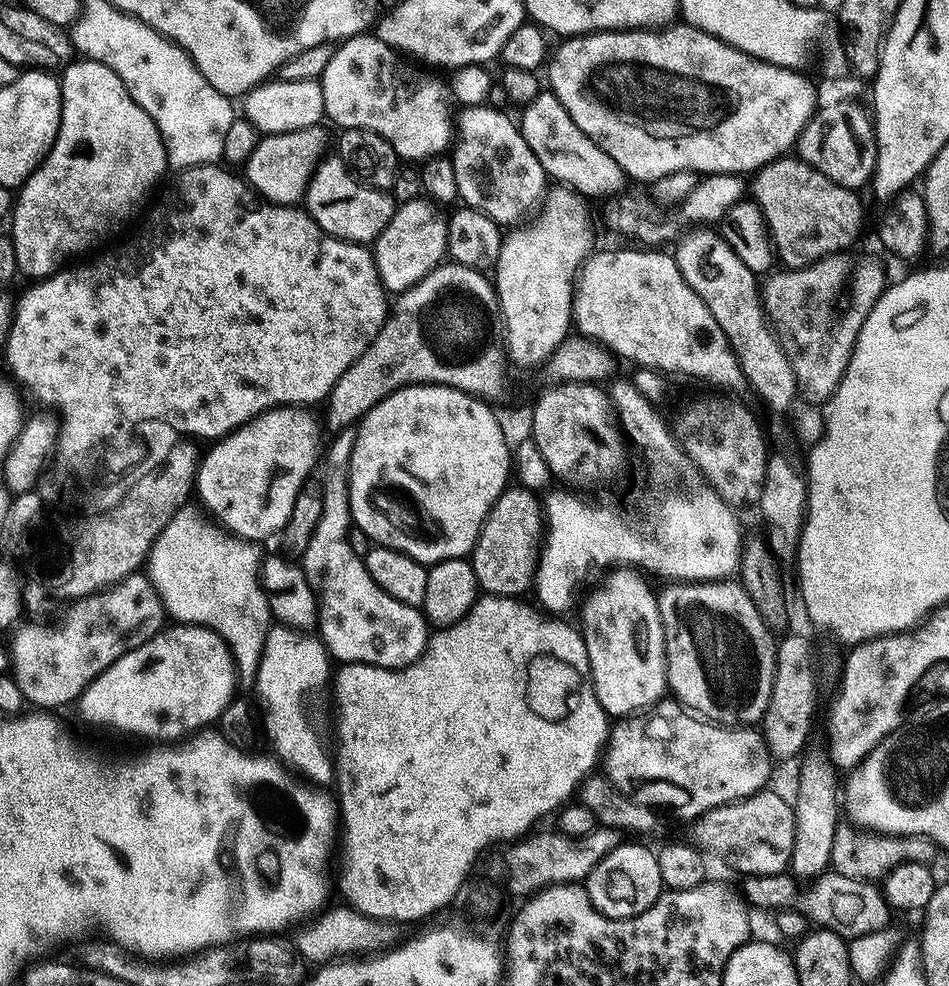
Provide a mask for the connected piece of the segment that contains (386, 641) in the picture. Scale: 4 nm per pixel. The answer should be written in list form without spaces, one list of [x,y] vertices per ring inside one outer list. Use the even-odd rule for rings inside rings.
[[[349,426],[335,433],[332,445],[327,445],[328,473],[322,479],[322,518],[318,518],[318,526],[314,526],[314,534],[310,534],[310,546],[306,546],[302,557],[304,576],[308,585],[316,595],[316,611],[318,613],[318,636],[329,657],[345,664],[373,664],[379,668],[405,668],[413,664],[428,644],[430,625],[424,619],[420,608],[411,608],[386,594],[374,578],[370,578],[370,570],[366,570],[364,561],[354,550],[350,550],[348,530],[353,527],[352,511],[348,501],[348,463],[352,457],[352,447],[356,441],[356,428]]]

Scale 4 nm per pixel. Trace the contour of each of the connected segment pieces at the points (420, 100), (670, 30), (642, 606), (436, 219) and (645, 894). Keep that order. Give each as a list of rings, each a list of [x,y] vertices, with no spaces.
[[[361,34],[348,37],[337,47],[329,65],[319,77],[324,115],[337,124],[337,129],[365,128],[386,138],[386,142],[390,142],[401,161],[423,162],[429,156],[439,155],[449,147],[454,130],[450,116],[448,120],[449,101],[446,99],[445,81],[435,80],[424,72],[412,72],[407,62],[409,63],[401,53],[382,42],[379,35]]]
[[[676,22],[663,30],[613,30],[611,32],[589,32],[586,36],[573,36],[565,39],[560,49],[553,51],[550,63],[547,65],[550,91],[562,102],[564,109],[574,118],[578,130],[585,132],[588,137],[614,158],[618,166],[633,181],[648,180],[655,182],[664,176],[672,175],[678,171],[692,171],[699,174],[711,174],[714,172],[731,172],[733,174],[755,173],[772,163],[773,160],[781,159],[787,148],[791,149],[800,136],[802,129],[809,127],[808,119],[815,117],[818,112],[816,104],[816,92],[812,89],[810,81],[799,71],[774,66],[765,60],[754,58],[737,48],[722,43],[718,38],[706,34],[701,28],[693,28],[687,22]]]
[[[616,566],[612,573],[589,594],[584,600],[584,609],[580,612],[580,624],[582,635],[584,637],[584,645],[586,646],[586,654],[588,655],[588,665],[592,671],[592,689],[596,691],[598,702],[604,707],[605,712],[612,718],[627,718],[633,714],[639,713],[641,710],[648,710],[651,704],[656,704],[660,700],[660,695],[666,692],[668,688],[668,669],[664,663],[664,627],[660,621],[660,606],[658,603],[657,593],[652,592],[650,585],[646,584],[635,572],[632,566]]]
[[[427,199],[406,200],[397,207],[382,234],[374,241],[376,268],[389,293],[399,294],[414,286],[445,259],[448,246],[448,221],[435,203]]]
[[[619,844],[588,876],[586,881],[588,897],[596,911],[615,920],[625,920],[631,916],[642,914],[660,897],[664,888],[662,874],[658,870],[656,852],[644,844]]]

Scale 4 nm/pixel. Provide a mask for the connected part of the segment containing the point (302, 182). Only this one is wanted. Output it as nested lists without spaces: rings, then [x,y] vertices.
[[[324,126],[303,128],[282,134],[268,134],[250,154],[246,165],[246,180],[267,203],[299,205],[305,199],[308,183],[325,159],[324,147],[328,144],[328,132]]]

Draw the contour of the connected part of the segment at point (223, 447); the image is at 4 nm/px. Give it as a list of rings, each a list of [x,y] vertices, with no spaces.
[[[304,406],[270,408],[241,428],[236,428],[215,441],[211,448],[212,452],[203,453],[200,473],[196,476],[195,491],[198,496],[200,492],[201,498],[204,499],[203,507],[233,536],[241,540],[261,542],[260,540],[266,539],[267,536],[275,537],[286,526],[290,510],[294,510],[297,494],[311,477],[308,475],[311,474],[316,459],[319,456],[321,459],[320,424],[312,410]]]

